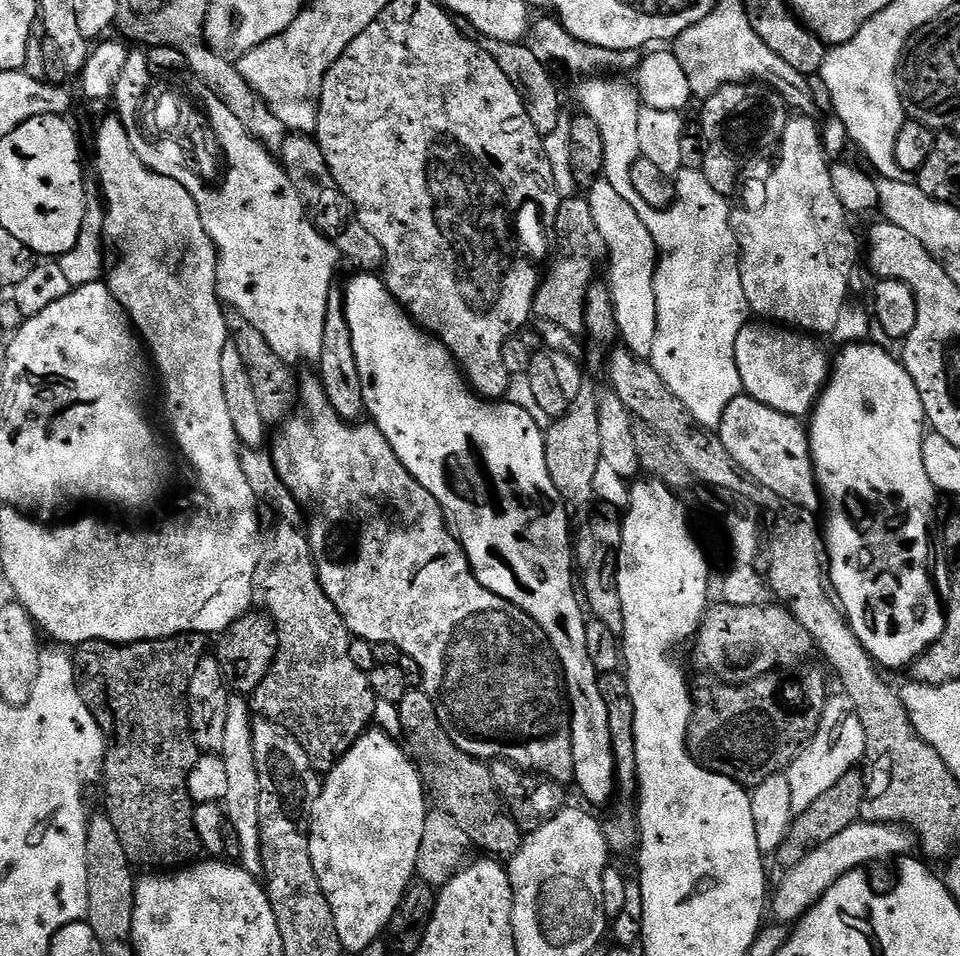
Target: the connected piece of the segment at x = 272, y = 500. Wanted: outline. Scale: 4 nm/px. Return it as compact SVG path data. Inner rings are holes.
M245 447L241 451L240 461L242 474L246 474L250 490L254 490L256 507L264 527L258 570L254 570L252 599L257 605L261 604L262 607L268 608L264 610L276 625L276 632L280 635L280 645L274 662L266 678L255 690L254 708L263 719L279 724L300 743L317 773L327 774L352 749L354 742L358 742L358 738L373 727L378 697L371 686L369 673L354 666L351 658L351 644L354 637L349 632L342 614L338 614L334 602L330 602L330 598L324 593L324 587L320 585L316 574L316 563L310 550L306 516L302 511L302 505L295 500L291 490L282 482L267 451L259 452L256 448Z

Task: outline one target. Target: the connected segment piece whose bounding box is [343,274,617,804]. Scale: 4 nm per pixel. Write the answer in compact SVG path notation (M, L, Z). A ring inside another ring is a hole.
M356 274L349 284L343 285L344 289L344 309L346 310L346 322L354 342L354 358L358 358L358 374L362 378L362 398L367 415L371 423L376 425L376 429L383 434L386 442L398 454L398 462L410 470L410 474L438 502L438 506L444 511L444 522L449 525L459 540L462 550L472 567L472 573L498 598L506 598L514 606L518 606L546 634L546 638L551 642L552 649L556 651L556 656L560 659L560 670L564 678L564 685L568 688L568 705L572 707L572 749L574 750L574 774L572 775L575 787L580 787L580 792L592 804L604 804L608 799L611 801L617 795L616 790L616 763L614 762L614 750L610 740L610 710L606 710L606 702L602 699L600 689L601 673L597 672L594 661L590 659L590 654L586 647L586 619L585 609L582 607L581 597L578 595L578 584L572 581L572 568L574 569L574 532L568 529L570 517L563 498L558 494L558 486L550 478L550 470L546 466L546 450L544 449L544 432L538 426L530 414L521 407L507 402L489 402L476 395L472 391L464 373L461 372L451 352L440 343L439 340L428 335L423 328L417 326L412 317L405 312L399 302L392 297L390 290L385 286L383 279L376 274Z

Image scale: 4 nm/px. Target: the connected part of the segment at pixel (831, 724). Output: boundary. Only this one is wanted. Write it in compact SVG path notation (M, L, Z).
M843 694L833 695L823 705L820 713L820 725L818 734L811 740L808 747L800 753L800 757L788 767L787 777L790 782L790 802L793 813L799 814L810 810L830 786L842 778L842 774L853 771L860 759L866 756L866 734L862 730L862 722L849 702L848 697Z

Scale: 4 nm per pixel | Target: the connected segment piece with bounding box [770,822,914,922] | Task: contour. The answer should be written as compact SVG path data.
M857 822L854 826L842 830L838 838L830 838L830 842L814 849L802 862L798 862L798 866L783 869L784 877L781 878L780 886L777 892L775 889L770 902L771 913L773 910L775 916L782 922L799 921L800 917L809 912L826 894L826 890L830 890L830 886L844 876L845 872L863 869L865 867L863 864L876 864L879 860L890 859L891 856L907 857L911 853L908 852L911 848L914 848L914 837L907 830L887 824Z

